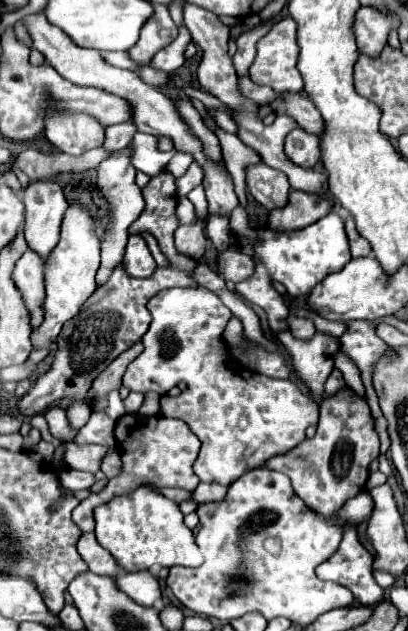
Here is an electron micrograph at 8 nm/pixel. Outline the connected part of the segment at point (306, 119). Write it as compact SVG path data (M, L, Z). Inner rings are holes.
M285 94L285 102L271 102L271 108L275 112L291 114L297 120L297 124L311 134L319 136L325 130L325 122L317 112L315 104L307 98L301 98L299 94Z

